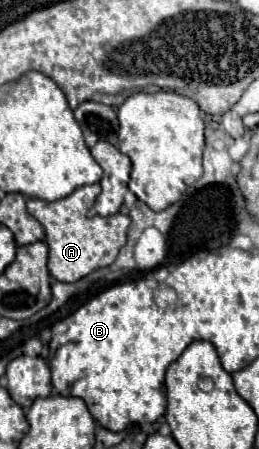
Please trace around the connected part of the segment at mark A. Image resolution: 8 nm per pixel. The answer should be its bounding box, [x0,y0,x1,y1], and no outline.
[26,185,128,283]

